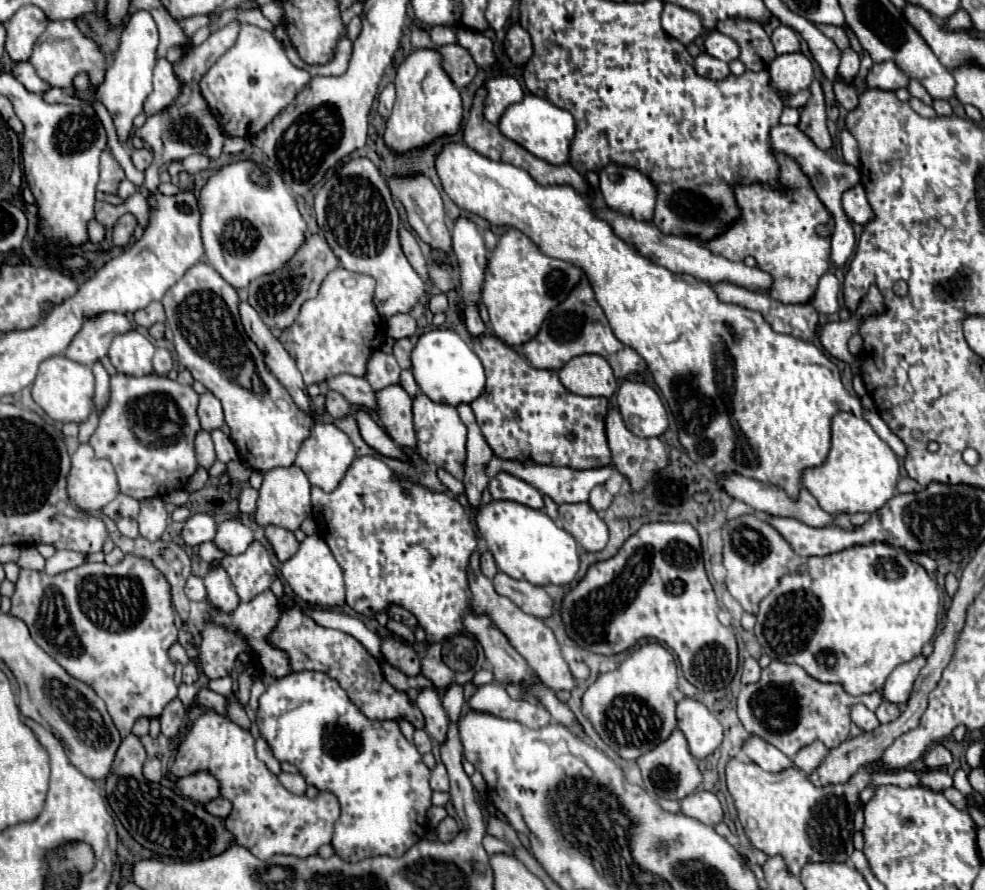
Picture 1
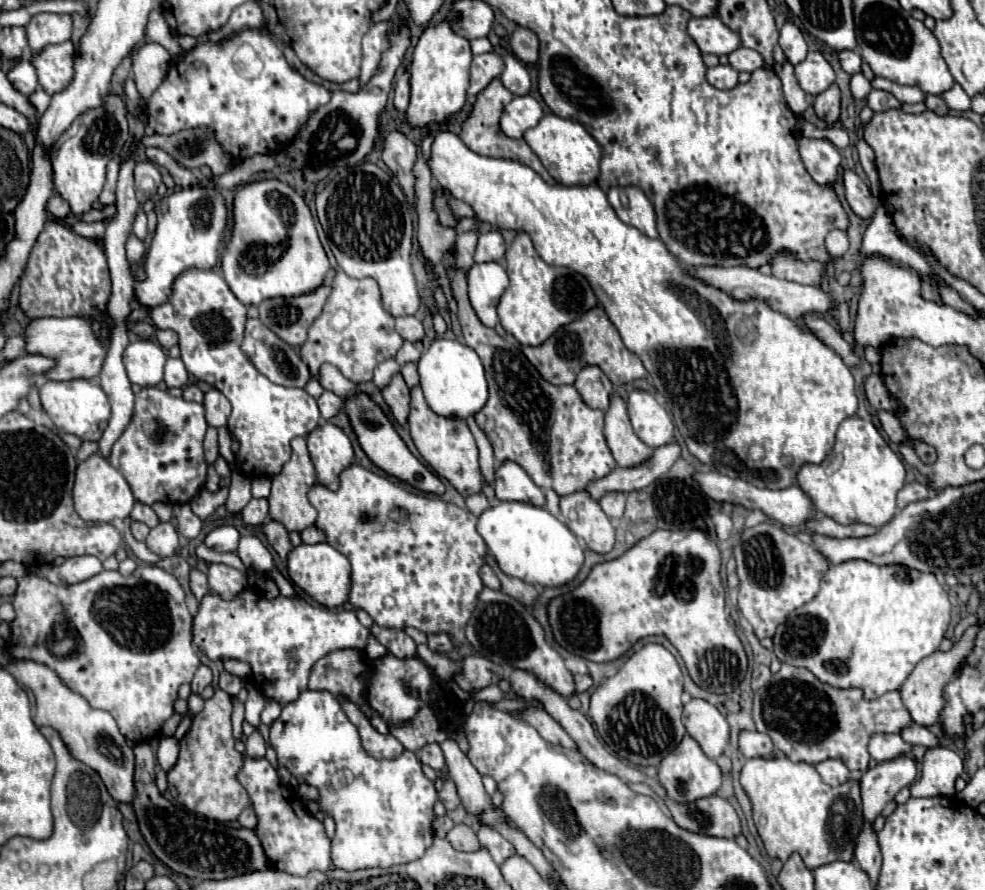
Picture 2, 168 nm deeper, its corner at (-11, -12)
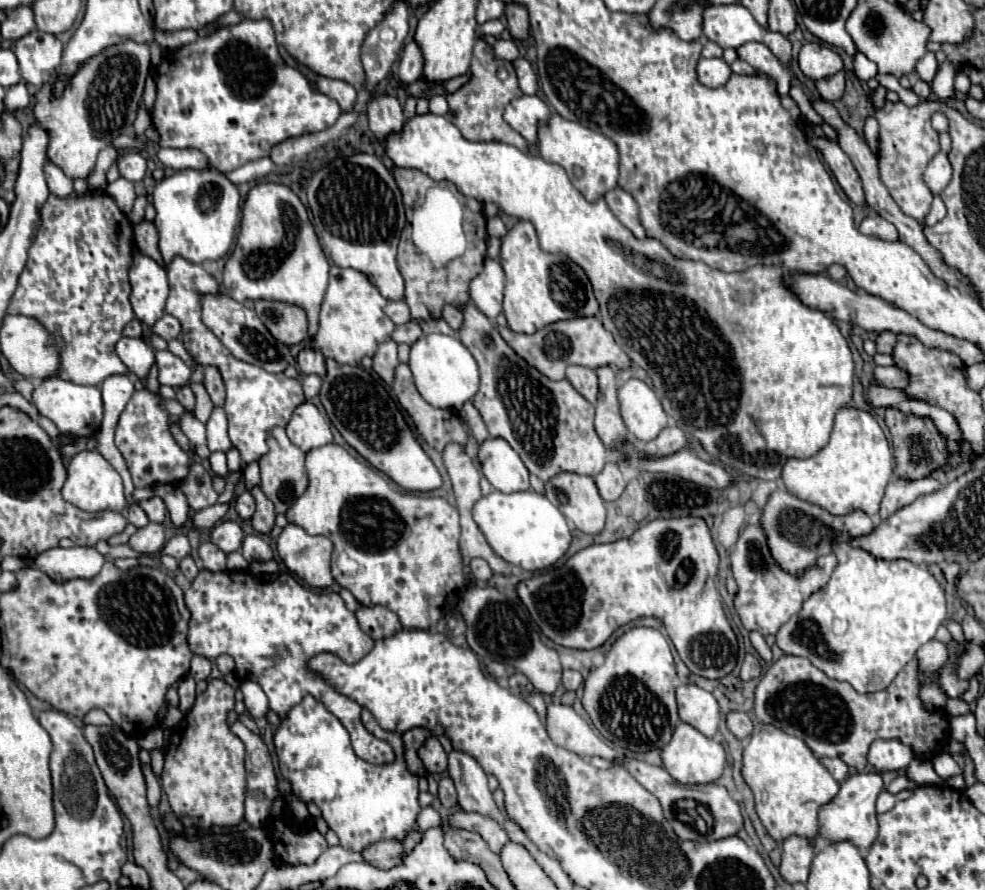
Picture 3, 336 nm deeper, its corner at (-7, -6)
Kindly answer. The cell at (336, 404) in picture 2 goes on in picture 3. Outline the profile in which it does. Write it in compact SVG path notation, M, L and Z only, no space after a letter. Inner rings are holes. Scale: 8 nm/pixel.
M309 374L309 376L303 376L301 378L301 386L303 386L303 392L305 392L305 398L313 398L319 394L321 390L321 378L315 376L315 374Z

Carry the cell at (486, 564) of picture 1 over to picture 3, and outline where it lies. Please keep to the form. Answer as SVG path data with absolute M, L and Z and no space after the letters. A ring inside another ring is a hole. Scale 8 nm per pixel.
M473 558L469 566L471 566L471 572L473 572L473 576L475 576L477 582L487 582L493 576L489 564L483 558Z

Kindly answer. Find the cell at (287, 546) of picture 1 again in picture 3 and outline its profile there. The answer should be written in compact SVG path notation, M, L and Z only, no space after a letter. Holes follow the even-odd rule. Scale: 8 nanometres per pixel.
M259 486L251 488L251 494L255 498L255 504L257 504L257 510L253 514L253 528L259 532L259 534L269 534L269 530L275 526L275 508L273 508L273 502L261 492Z

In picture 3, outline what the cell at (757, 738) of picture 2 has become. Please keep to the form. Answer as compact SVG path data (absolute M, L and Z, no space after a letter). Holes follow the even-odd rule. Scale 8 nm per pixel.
M729 712L727 714L727 728L739 738L745 740L753 732L753 724L745 712Z

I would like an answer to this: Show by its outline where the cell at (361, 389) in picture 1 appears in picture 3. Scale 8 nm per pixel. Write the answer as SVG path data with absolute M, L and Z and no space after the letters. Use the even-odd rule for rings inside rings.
M303 348L297 356L297 364L299 364L299 370L303 374L317 374L317 376L325 376L325 358L319 350L307 350Z

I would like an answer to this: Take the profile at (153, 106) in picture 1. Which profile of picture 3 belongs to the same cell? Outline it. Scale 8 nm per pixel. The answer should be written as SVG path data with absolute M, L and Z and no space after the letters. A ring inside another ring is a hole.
M263 18L219 28L207 38L197 38L193 44L167 54L157 70L157 100L151 120L161 134L159 146L195 148L205 154L211 168L231 172L247 162L269 156L275 144L329 128L339 114L341 110L335 100L315 92L299 70L283 62L275 48L275 30Z

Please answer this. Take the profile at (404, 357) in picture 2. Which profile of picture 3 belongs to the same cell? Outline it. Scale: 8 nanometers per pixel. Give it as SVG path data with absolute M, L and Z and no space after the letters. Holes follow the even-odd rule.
M407 322L407 324L403 324L403 326L395 326L395 330L393 330L393 340L397 342L397 344L401 344L401 342L405 342L405 344L413 344L417 338L421 338L423 336L423 332L421 332L421 326L417 324L417 322Z

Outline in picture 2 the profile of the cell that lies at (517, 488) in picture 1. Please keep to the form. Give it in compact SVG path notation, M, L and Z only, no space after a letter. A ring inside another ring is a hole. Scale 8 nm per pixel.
M503 462L495 472L495 494L503 502L527 502L545 506L545 494L515 462Z

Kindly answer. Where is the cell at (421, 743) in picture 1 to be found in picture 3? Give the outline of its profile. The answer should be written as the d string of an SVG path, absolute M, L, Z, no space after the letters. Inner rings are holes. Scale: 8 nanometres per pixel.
M429 736L419 748L419 758L423 760L429 774L441 774L447 770L447 754L435 736Z

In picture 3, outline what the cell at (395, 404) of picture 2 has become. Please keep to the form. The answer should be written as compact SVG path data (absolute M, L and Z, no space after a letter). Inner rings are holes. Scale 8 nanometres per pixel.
M387 340L379 344L379 350L373 354L373 370L387 382L393 382L395 366L399 364L397 360L397 344L393 340Z

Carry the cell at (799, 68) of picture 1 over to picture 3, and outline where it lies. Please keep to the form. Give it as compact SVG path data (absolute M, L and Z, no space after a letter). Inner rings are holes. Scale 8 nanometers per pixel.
M805 44L799 52L799 66L807 78L819 80L843 70L843 58L825 44Z

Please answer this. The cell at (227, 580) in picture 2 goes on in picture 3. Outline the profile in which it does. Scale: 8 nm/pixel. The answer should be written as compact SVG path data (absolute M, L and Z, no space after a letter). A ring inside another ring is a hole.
M207 540L205 544L199 546L199 556L203 560L203 566L211 572L221 572L221 570L227 570L225 562L227 562L227 556L223 554L223 550L219 550L215 544L211 544L211 540Z

